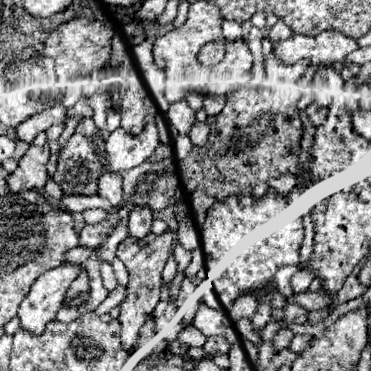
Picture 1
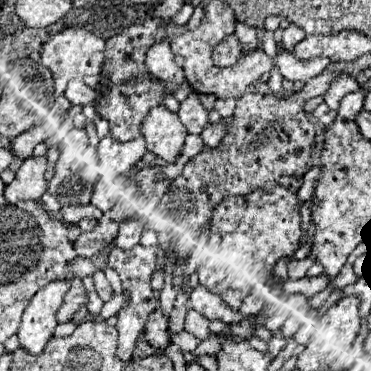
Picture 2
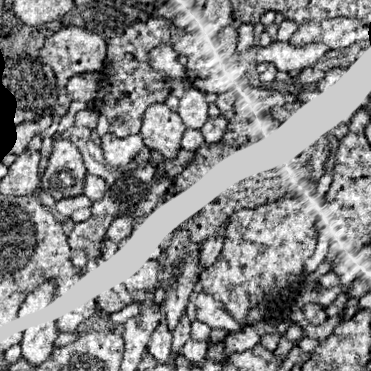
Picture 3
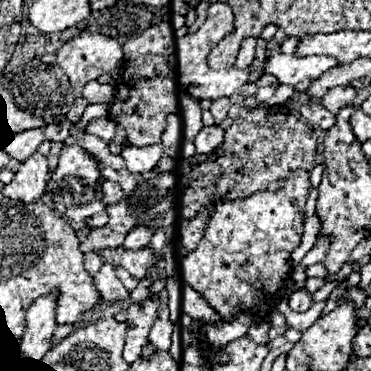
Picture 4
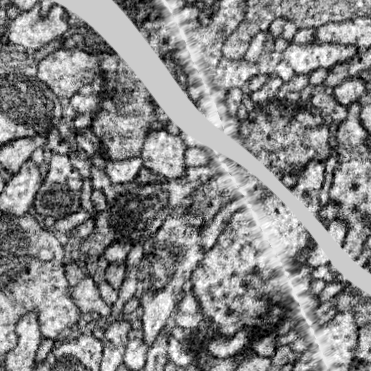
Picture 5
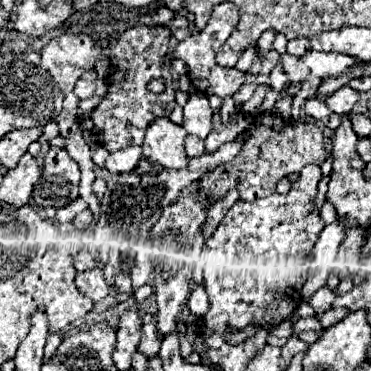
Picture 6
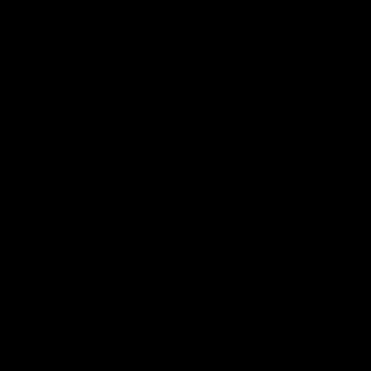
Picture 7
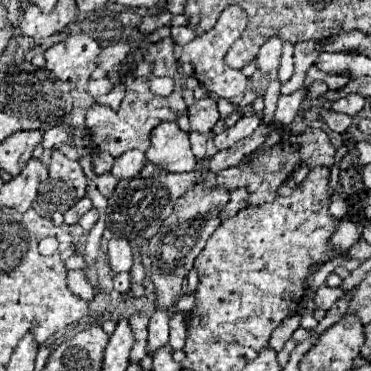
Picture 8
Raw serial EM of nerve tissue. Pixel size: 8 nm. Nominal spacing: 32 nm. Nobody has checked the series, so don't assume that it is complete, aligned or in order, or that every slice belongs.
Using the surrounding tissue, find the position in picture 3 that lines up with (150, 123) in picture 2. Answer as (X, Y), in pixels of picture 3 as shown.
(149, 118)

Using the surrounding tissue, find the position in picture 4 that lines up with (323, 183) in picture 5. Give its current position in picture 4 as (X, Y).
(312, 190)

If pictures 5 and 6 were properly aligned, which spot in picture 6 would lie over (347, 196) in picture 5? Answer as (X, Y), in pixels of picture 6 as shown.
(340, 202)

